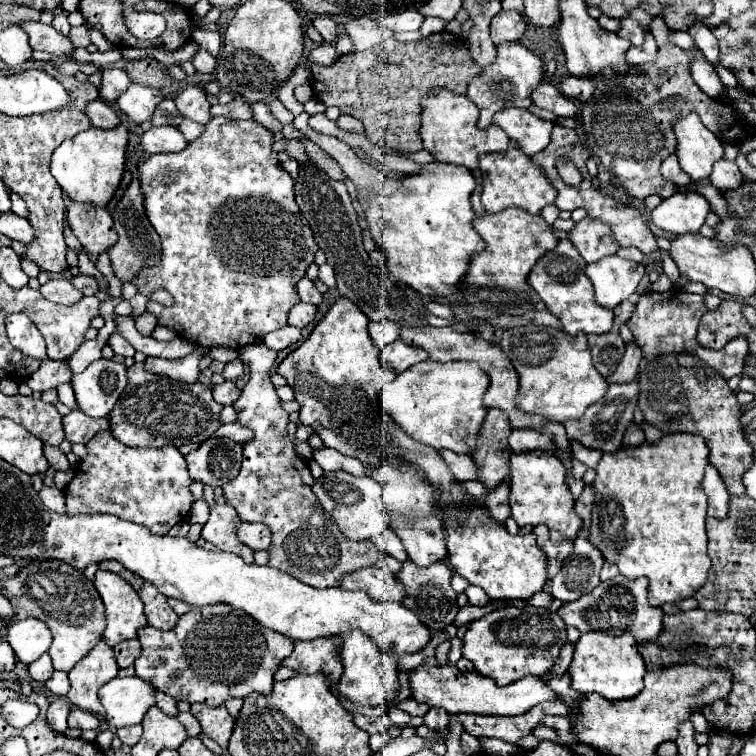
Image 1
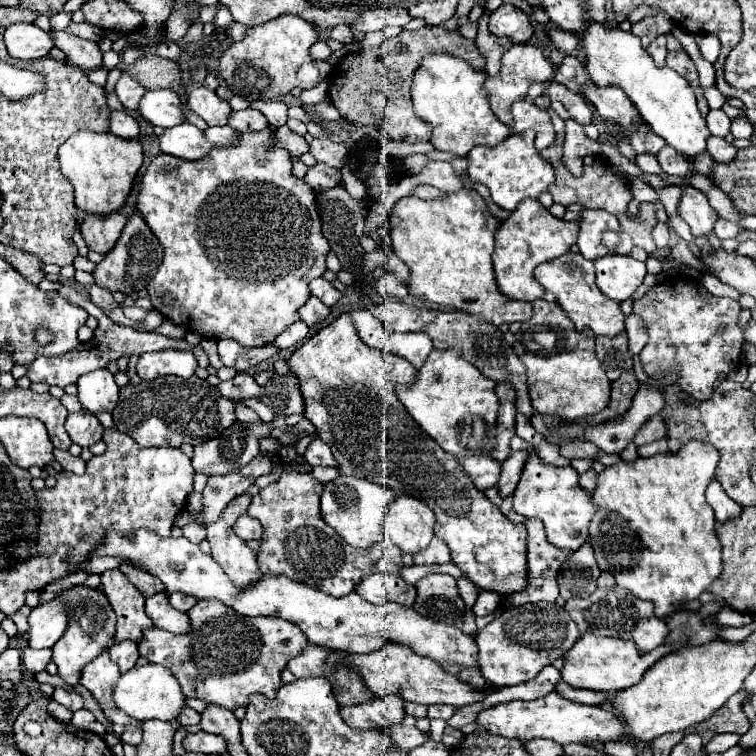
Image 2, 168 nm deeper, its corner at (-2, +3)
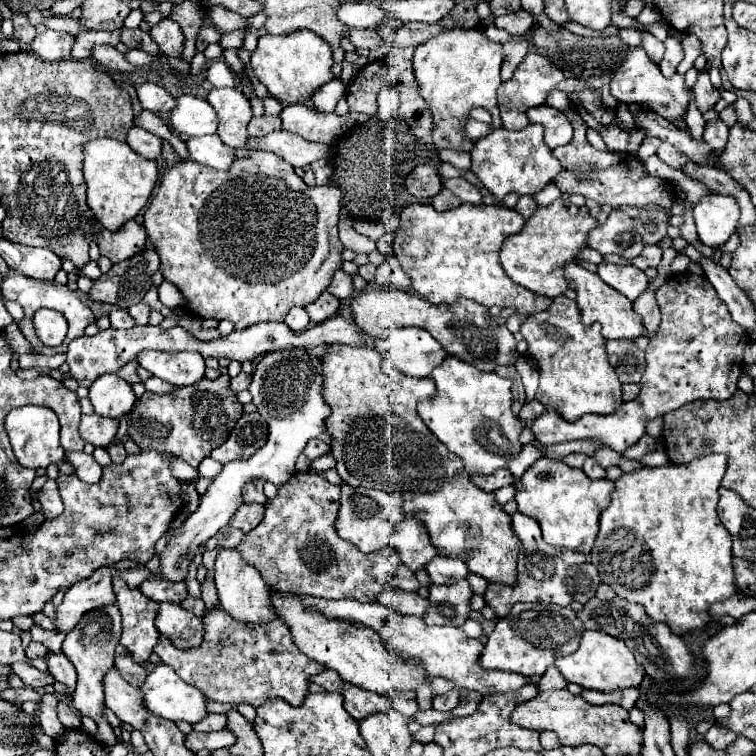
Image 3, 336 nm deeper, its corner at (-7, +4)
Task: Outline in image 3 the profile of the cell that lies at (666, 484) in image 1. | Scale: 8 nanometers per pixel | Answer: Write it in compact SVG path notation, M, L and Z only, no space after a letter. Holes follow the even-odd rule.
M709 454L709 456L703 456L703 458L697 458L689 464L665 464L665 466L659 466L659 468L641 468L637 472L631 472L631 474L623 474L617 482L615 482L615 490L611 494L611 504L601 512L601 528L599 528L599 534L597 534L597 540L595 540L595 546L591 550L591 564L597 568L599 572L599 578L601 582L609 584L615 594L627 602L633 602L633 604L641 604L645 608L645 612L655 620L655 622L665 622L673 634L681 636L685 632L691 632L691 630L697 630L697 628L703 628L709 624L711 616L709 616L709 606L713 602L719 602L719 600L727 600L731 596L737 594L737 584L735 584L735 574L733 574L733 556L731 556L731 534L727 532L727 528L721 524L719 516L717 516L717 500L719 500L719 484L721 484L721 478L725 474L725 466L727 464L727 458L723 458L723 454Z

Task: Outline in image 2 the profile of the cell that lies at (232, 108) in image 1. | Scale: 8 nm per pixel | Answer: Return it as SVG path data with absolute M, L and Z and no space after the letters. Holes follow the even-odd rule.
M246 107L242 111L232 111L230 113L230 119L228 119L228 125L236 131L260 131L260 129L266 129L268 123L266 123L266 117L252 109L252 107Z

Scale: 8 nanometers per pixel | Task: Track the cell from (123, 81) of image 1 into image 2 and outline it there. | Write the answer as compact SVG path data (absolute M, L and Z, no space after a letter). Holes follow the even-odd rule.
M122 73L122 75L120 75L120 79L118 79L118 83L116 83L116 89L114 89L114 93L116 93L118 99L120 99L120 103L122 103L128 111L134 111L134 109L138 107L138 101L140 101L140 97L142 97L142 91L144 91L144 87L138 85L128 73Z

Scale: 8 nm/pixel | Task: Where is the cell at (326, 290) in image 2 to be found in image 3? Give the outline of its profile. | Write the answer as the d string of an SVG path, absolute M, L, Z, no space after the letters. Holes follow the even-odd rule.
M337 270L327 290L331 290L331 294L337 296L339 300L349 298L353 294L353 276L349 276L345 270Z

